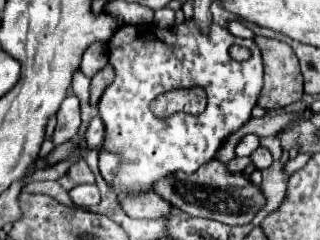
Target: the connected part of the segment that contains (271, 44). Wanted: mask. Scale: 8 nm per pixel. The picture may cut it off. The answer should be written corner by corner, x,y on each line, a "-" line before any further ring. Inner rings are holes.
256,36
254,40
264,58
264,88
258,106
274,110
302,100
304,82
292,48
280,40
264,36

